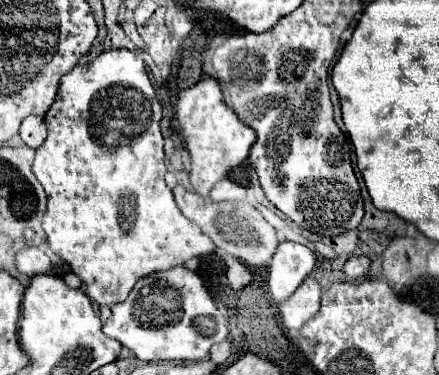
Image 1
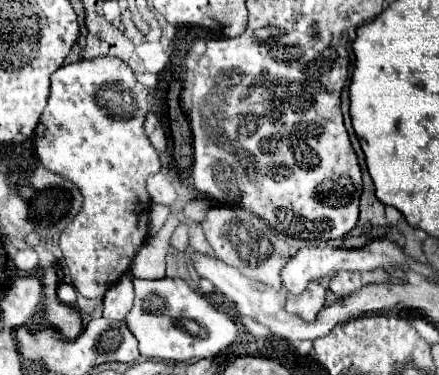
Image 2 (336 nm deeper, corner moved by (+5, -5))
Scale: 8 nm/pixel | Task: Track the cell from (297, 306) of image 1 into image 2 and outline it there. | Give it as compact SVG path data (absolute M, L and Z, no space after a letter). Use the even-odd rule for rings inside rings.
M311 282L305 292L299 296L287 296L285 310L289 314L297 314L299 318L311 322L319 314L319 310L325 306L325 288L319 282Z

